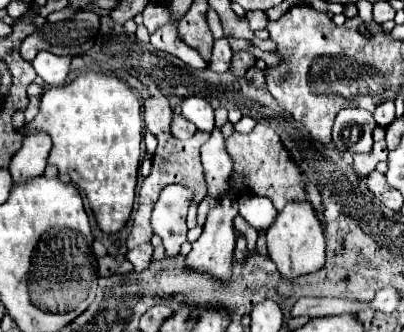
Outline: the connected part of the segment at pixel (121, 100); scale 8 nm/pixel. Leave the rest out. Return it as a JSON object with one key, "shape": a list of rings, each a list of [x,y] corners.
{"shape":[[[87,71],[77,75],[67,85],[49,87],[41,95],[41,107],[37,117],[31,121],[33,129],[43,129],[53,139],[53,149],[49,153],[49,163],[57,165],[59,173],[67,173],[71,181],[85,191],[87,201],[93,209],[97,225],[105,233],[117,233],[127,223],[133,203],[135,203],[135,185],[137,169],[141,161],[141,141],[145,133],[143,123],[143,103],[121,79],[105,75],[101,71]]]}

